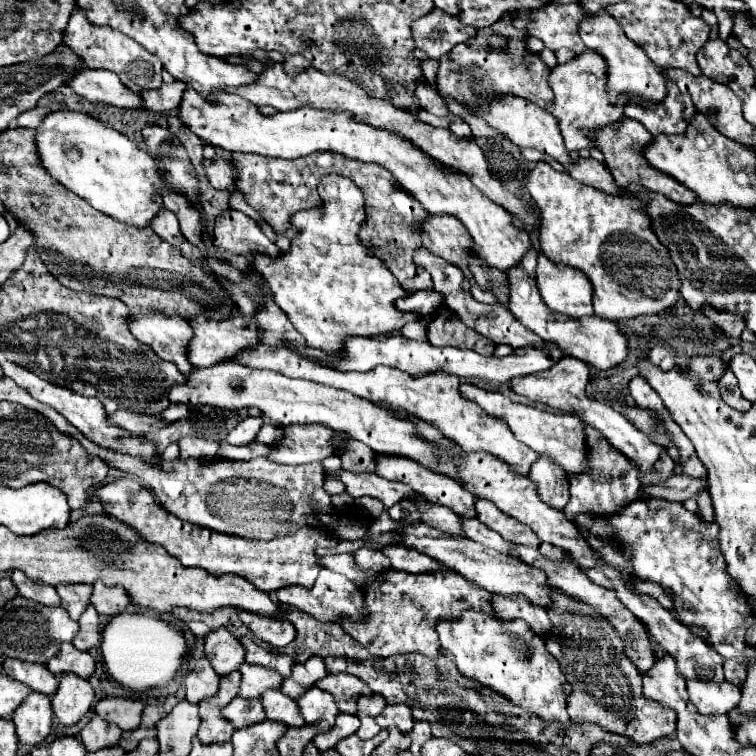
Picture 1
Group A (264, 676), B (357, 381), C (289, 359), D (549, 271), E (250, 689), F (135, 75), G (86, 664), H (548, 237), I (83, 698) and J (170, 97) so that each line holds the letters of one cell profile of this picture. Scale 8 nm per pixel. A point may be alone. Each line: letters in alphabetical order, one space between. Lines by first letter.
A E
B C
D
F
G
H
I
J

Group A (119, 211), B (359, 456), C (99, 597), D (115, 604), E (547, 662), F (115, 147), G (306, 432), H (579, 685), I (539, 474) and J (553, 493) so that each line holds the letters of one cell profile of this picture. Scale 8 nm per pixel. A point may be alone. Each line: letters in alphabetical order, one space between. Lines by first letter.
A F
B
C D
E
G
H
I J

